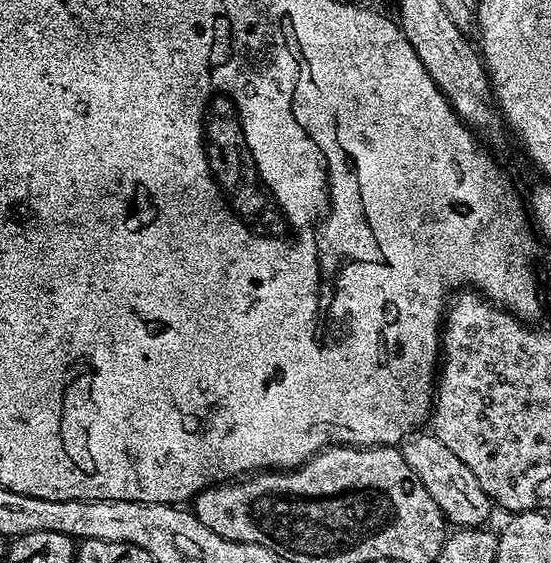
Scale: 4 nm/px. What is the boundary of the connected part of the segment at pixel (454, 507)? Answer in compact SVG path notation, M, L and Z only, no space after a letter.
M413 434L403 441L402 451L406 462L410 462L410 470L418 474L422 486L426 486L426 494L438 502L438 510L442 510L445 521L449 525L461 528L479 528L487 525L488 515L494 512L494 505L488 499L486 490L478 486L478 478L470 474L466 462L461 462L448 447L442 446L438 438L431 434Z

